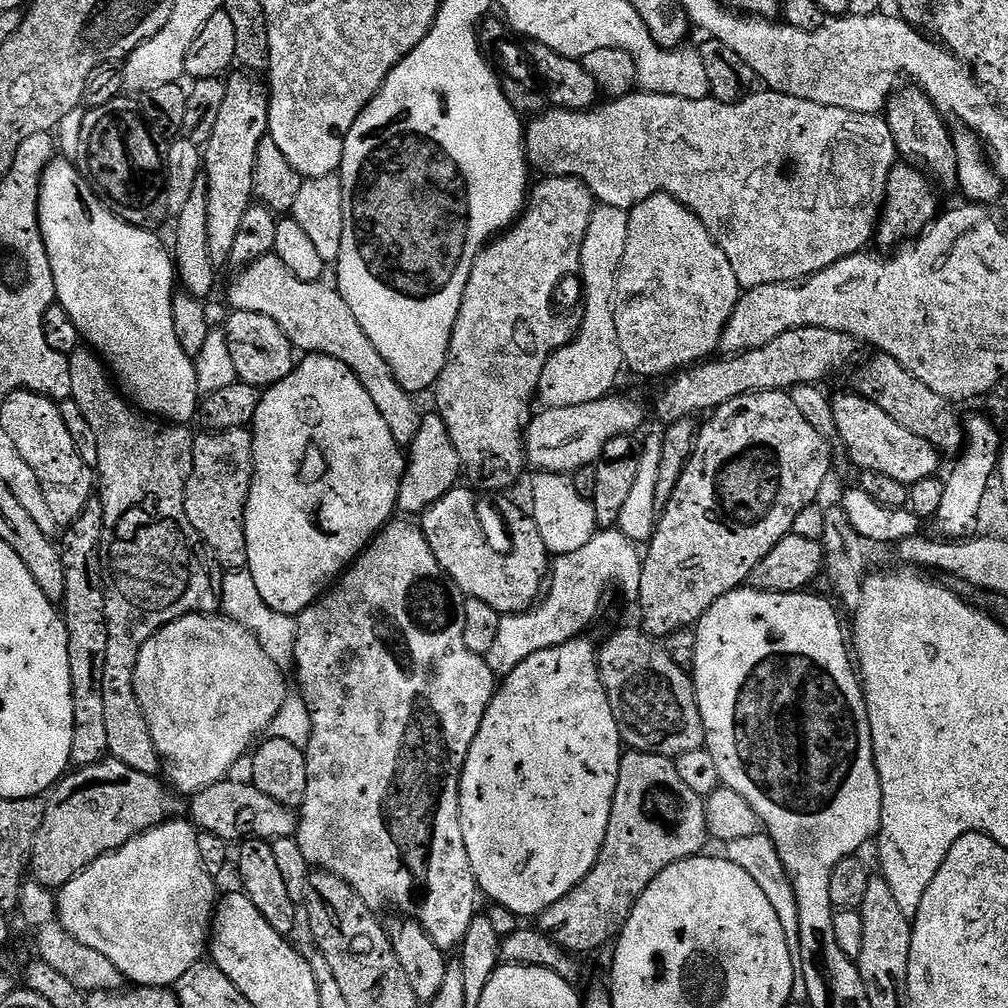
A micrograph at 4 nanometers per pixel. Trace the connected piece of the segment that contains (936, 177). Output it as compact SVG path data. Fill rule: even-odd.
M915 86L904 87L893 95L886 109L886 119L890 134L894 134L897 153L905 161L923 169L937 189L945 188L955 193L958 188L958 154L954 150L953 133L948 132L945 117L932 105L923 90Z

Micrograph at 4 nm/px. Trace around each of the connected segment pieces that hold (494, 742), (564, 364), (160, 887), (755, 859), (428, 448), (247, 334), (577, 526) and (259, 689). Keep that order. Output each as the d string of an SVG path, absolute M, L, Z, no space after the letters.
M574 639L554 646L552 649L538 650L499 681L494 698L482 718L482 726L478 726L478 734L474 734L474 742L470 746L460 775L462 838L466 842L466 854L474 870L476 887L483 895L485 892L489 896L492 904L506 906L506 910L521 918L539 917L541 912L554 906L558 898L570 894L570 890L574 890L574 886L578 886L584 881L586 874L590 874L596 859L600 857L602 842L606 842L612 799L616 793L616 783L620 773L622 741L618 722L614 722L614 710L610 710L610 698L606 698L606 690L602 686L597 645L595 643L592 645L586 639Z
M597 203L590 214L590 226L586 230L586 238L582 242L580 255L579 279L584 279L584 321L578 324L578 331L572 341L564 348L548 357L546 366L540 375L538 397L541 405L549 408L578 406L586 402L602 400L613 391L616 379L620 376L620 368L625 367L624 355L618 346L618 330L616 329L616 314L614 297L616 295L616 275L622 262L622 254L626 254L626 234L630 231L628 212L618 206L606 206Z
M173 818L98 858L59 889L56 915L60 925L82 946L110 958L125 981L146 988L172 988L190 966L205 959L218 901L216 884L198 858L197 829L187 819Z
M761 834L754 838L741 838L735 842L730 842L726 846L726 858L734 862L734 866L742 866L754 882L758 882L760 889L766 893L770 906L774 906L774 911L778 914L778 919L782 922L782 930L786 930L786 942L790 946L790 954L794 962L794 990L792 991L791 1003L801 1004L808 1003L808 991L806 990L806 978L800 972L802 970L802 958L800 957L800 935L798 934L798 902L794 898L794 886L782 866L782 858L778 858L778 850L774 842L767 834Z
M438 414L421 415L418 434L414 437L406 452L404 477L400 487L399 511L404 514L416 512L423 514L427 508L432 508L438 498L442 498L451 488L457 487L461 479L462 469L458 450L454 450L454 442L450 438L450 430L446 422Z
M233 311L231 315L232 317L222 324L222 331L226 334L230 358L234 360L237 381L259 390L267 390L285 380L296 367L298 356L290 338L286 338L282 326L278 326L274 318L266 318L266 314Z
M542 472L532 484L532 508L530 515L538 526L538 534L553 557L581 550L598 531L596 515L591 500L583 500L575 492L569 477L555 472Z
M224 614L183 616L174 622L170 622L162 630L158 630L144 643L138 654L138 662L132 671L132 681L134 682L136 697L142 706L142 714L146 718L150 738L154 742L158 755L161 758L166 758L166 772L168 768L168 776L172 779L173 784L171 784L171 787L177 793L195 794L214 786L219 780L225 779L229 775L234 762L249 755L250 749L271 729L275 716L282 710L283 704L290 699L288 684L284 681L284 675L282 669L271 660L269 654L266 654L266 650L259 644L258 639L237 624L236 621L228 619Z

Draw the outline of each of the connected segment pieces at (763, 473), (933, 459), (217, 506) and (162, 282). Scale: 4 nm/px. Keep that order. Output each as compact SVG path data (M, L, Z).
M787 391L742 394L738 398L726 402L721 408L715 409L705 420L708 421L704 425L702 423L699 425L696 447L685 469L682 470L673 496L659 513L656 531L652 533L652 538L648 541L646 551L642 556L642 584L638 599L640 621L638 624L648 636L663 638L683 628L692 628L699 624L706 614L706 610L710 610L710 606L714 606L714 602L718 602L718 598L747 585L758 562L762 562L762 558L766 558L766 554L770 554L770 550L774 550L774 546L778 546L778 542L791 533L798 514L817 503L816 499L819 498L820 491L823 490L824 483L828 480L828 471L832 468L832 452L828 449L829 441L822 434L818 434L818 430L814 430L814 426L810 426L810 422L806 422L806 418L802 418L798 406L794 406L791 395Z
M852 392L845 396L833 395L831 401L836 436L844 443L844 448L848 451L849 458L857 464L857 469L886 474L886 478L894 478L894 482L909 486L939 473L941 453L930 446L926 438L910 434L906 426L898 426L898 422L894 422L894 418L890 418L890 414L886 414L874 401Z
M247 427L205 431L192 442L192 473L184 488L184 509L211 559L228 572L247 569L244 511L252 485L252 434Z
M53 159L44 171L44 177L40 183L40 233L44 239L46 246L46 254L50 258L50 270L54 274L54 290L56 291L56 303L61 304L66 310L66 314L70 314L70 322L74 322L74 326L78 326L83 343L89 349L95 351L96 355L104 361L105 365L110 369L111 375L114 377L115 383L118 385L119 391L141 413L147 414L149 417L155 418L161 422L170 424L178 424L188 426L197 419L198 405L202 400L200 387L196 382L196 366L193 357L186 354L186 350L182 350L181 344L178 343L178 337L174 334L174 314L172 313L172 298L174 289L178 284L176 274L176 266L174 256L171 251L164 249L162 241L156 237L155 231L139 228L133 224L127 224L122 218L110 211L98 197L96 191L91 184L84 179L84 173L80 171L75 163L72 164L68 160Z

